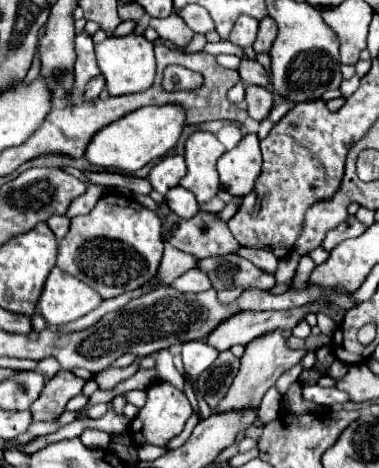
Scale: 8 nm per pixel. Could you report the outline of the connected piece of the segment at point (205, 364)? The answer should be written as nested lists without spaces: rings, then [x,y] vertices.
[[[194,341],[194,343],[182,345],[182,361],[184,361],[186,373],[194,379],[204,369],[208,369],[216,357],[218,357],[218,351],[214,347],[210,347],[206,341]]]

